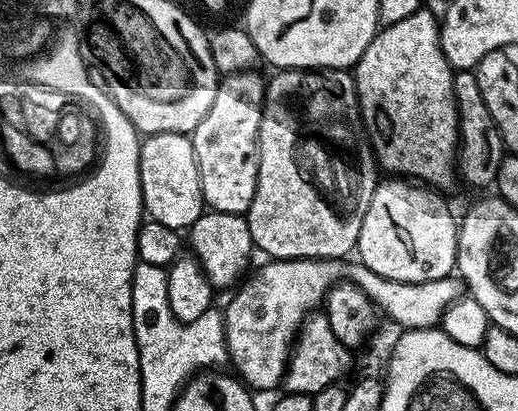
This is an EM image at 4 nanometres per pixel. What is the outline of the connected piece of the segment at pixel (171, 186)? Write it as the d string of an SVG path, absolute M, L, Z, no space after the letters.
M148 133L139 142L139 178L146 216L164 224L169 229L187 231L194 221L205 212L201 191L201 179L197 171L197 155L193 155L193 143L185 133Z

